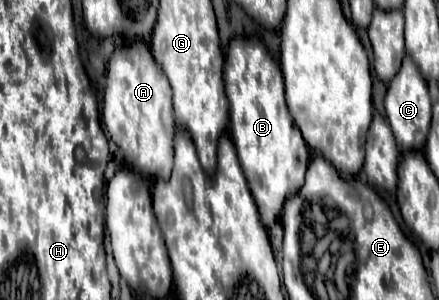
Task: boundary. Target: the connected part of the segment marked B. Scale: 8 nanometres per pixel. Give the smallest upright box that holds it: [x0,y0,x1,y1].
[224,38,310,226]

